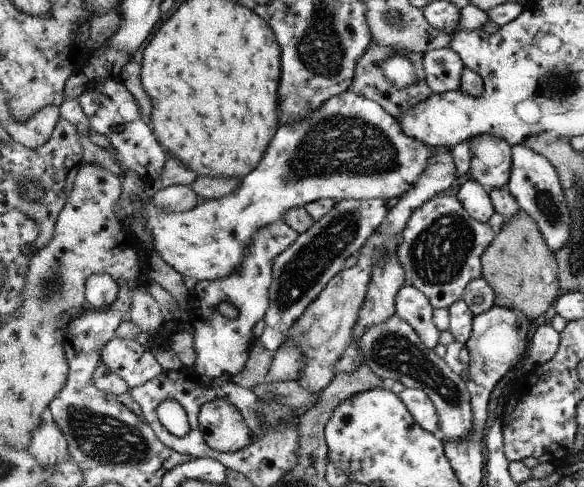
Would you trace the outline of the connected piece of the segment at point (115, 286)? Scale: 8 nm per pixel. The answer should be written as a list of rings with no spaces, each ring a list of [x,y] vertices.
[[[102,272],[90,278],[86,298],[88,307],[95,310],[112,308],[112,304],[116,304],[118,296],[120,296],[120,283],[112,274]]]

